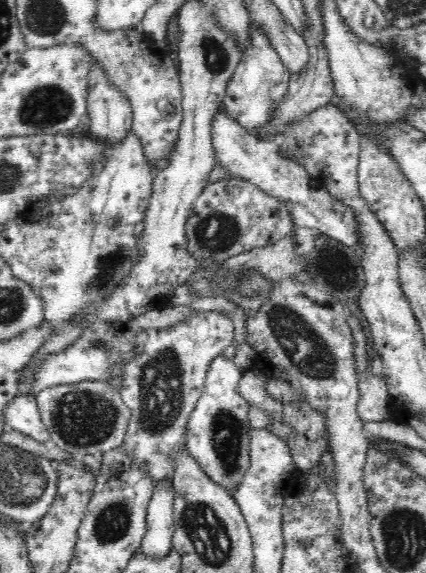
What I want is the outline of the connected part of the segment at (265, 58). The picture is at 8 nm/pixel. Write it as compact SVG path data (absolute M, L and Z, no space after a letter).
M250 21L249 33L253 34L249 40L247 50L241 54L240 62L227 80L226 94L223 100L226 115L238 121L248 134L260 136L260 130L270 120L273 110L277 109L280 101L285 97L291 72L284 66L280 55L272 47L264 29Z

